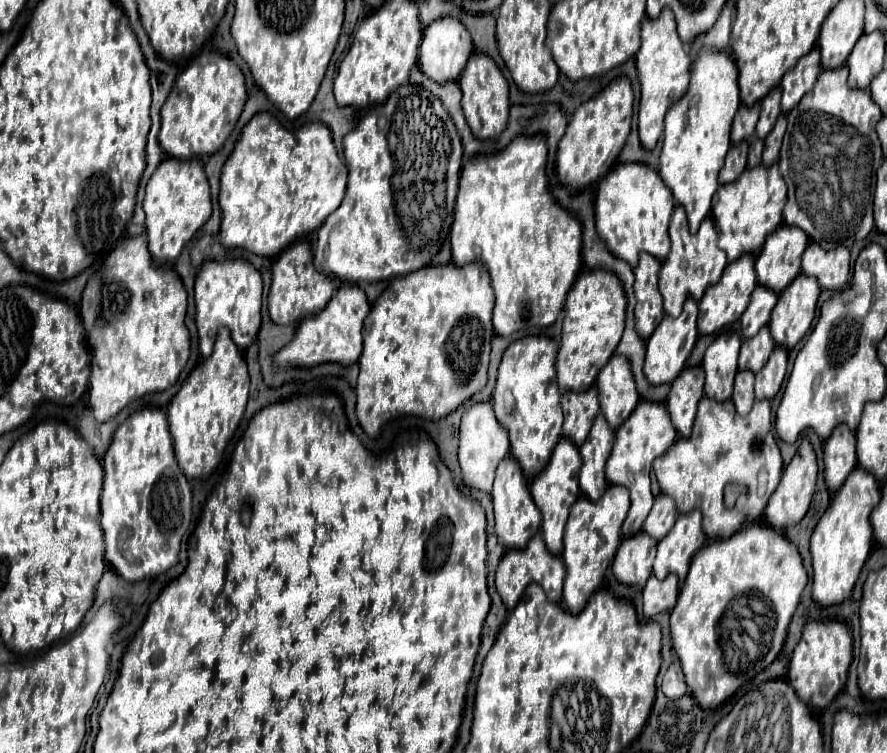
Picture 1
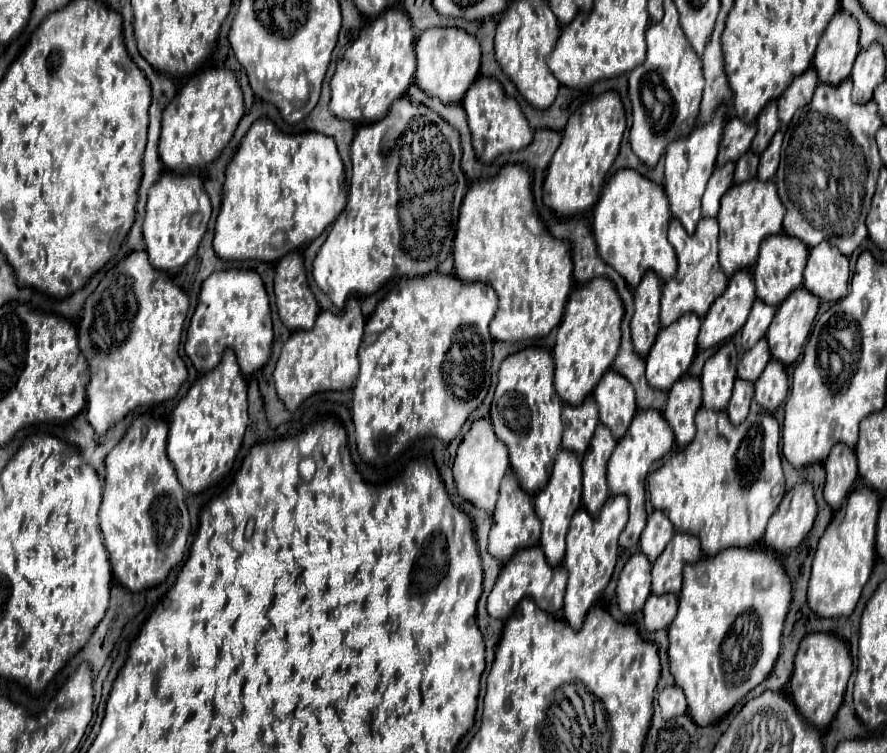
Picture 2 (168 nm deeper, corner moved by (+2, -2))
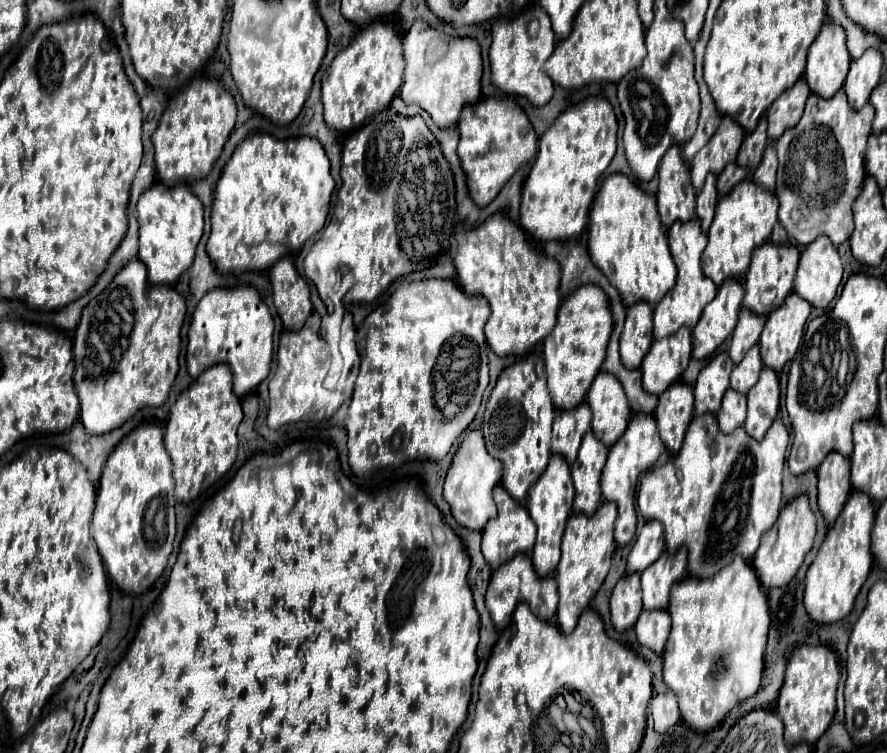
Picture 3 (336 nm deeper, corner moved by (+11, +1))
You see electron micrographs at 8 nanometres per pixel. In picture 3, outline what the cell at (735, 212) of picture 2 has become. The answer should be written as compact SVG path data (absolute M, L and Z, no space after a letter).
M744 180L736 184L728 194L718 198L716 216L708 230L708 246L702 252L702 272L712 278L716 286L720 286L726 278L740 278L744 270L748 270L748 262L752 250L766 242L774 230L778 202L774 192L760 190L752 180Z

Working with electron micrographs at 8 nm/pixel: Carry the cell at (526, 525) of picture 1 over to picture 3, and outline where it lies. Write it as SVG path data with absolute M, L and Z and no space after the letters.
M500 484L494 486L492 498L494 498L498 514L494 518L490 518L482 530L482 554L484 554L486 562L496 570L504 562L508 562L508 558L514 558L516 552L526 552L526 554L532 552L534 540L536 540L536 526L534 526L528 510L520 502L516 502Z

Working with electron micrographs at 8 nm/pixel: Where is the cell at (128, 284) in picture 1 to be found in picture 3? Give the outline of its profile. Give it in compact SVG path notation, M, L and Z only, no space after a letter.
M138 258L126 262L112 282L86 304L82 318L74 332L74 388L80 398L80 420L84 428L94 434L106 434L122 426L144 406L162 406L170 394L174 378L178 374L180 354L180 326L186 314L184 298L172 286L150 288L146 280L144 262Z

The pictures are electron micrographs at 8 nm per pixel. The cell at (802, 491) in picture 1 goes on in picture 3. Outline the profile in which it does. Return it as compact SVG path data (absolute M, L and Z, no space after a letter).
M800 494L780 510L780 516L778 516L776 524L772 526L772 530L768 530L768 534L764 534L764 538L760 542L760 548L758 548L758 552L752 560L752 566L756 568L756 574L758 574L760 582L766 588L788 584L790 578L800 568L808 550L812 548L814 536L816 536L816 520L814 520L814 514L808 506L808 496Z

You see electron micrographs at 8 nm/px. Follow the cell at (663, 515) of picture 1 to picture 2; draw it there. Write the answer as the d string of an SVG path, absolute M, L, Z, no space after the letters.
M653 511L653 515L647 519L645 531L641 533L641 553L647 555L649 561L655 561L673 535L675 529L669 517L663 511Z

